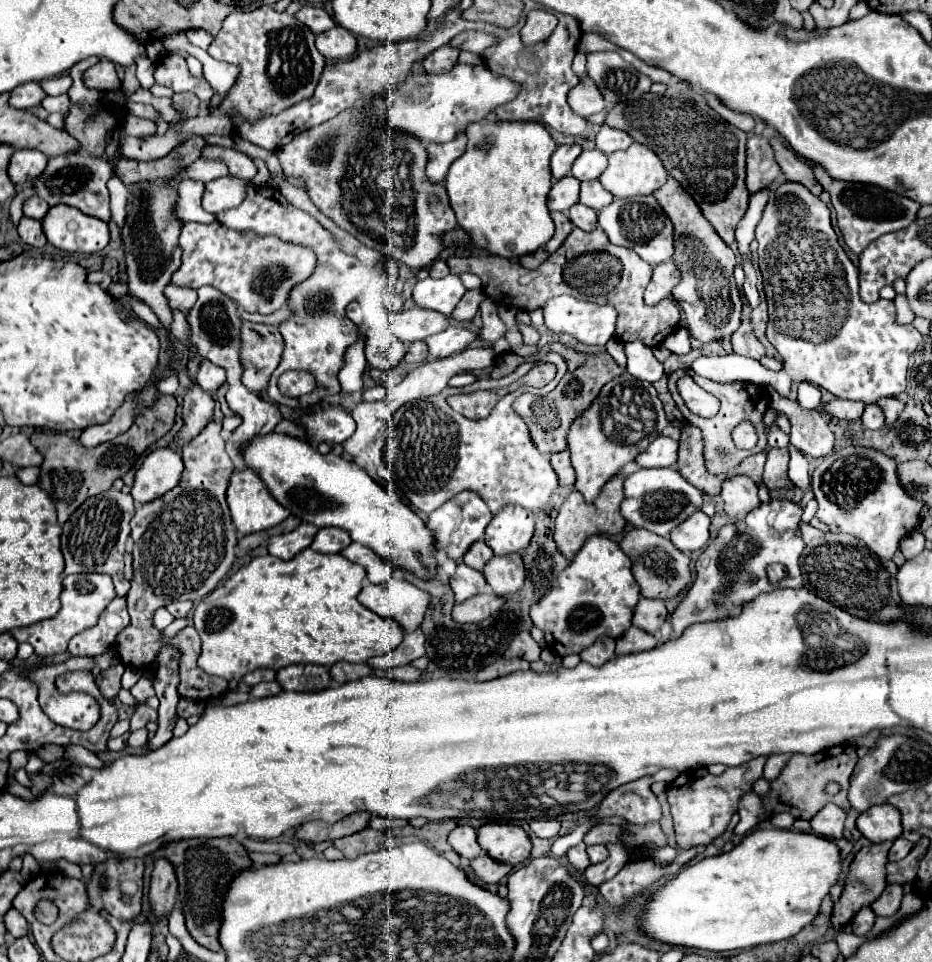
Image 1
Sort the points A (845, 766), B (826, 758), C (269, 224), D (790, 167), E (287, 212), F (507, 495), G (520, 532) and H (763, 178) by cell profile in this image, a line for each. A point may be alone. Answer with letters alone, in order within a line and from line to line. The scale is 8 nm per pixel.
A B
C E
D
F
G
H

